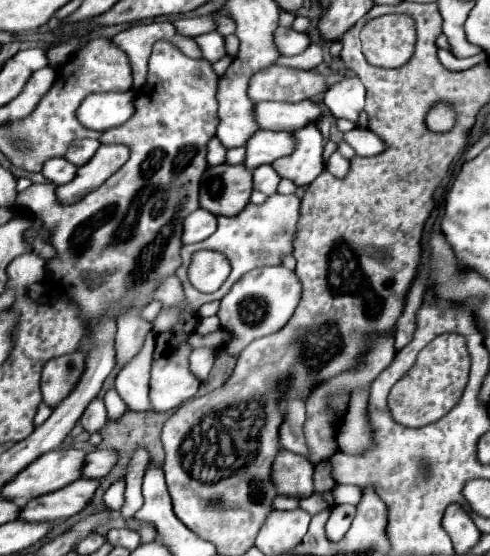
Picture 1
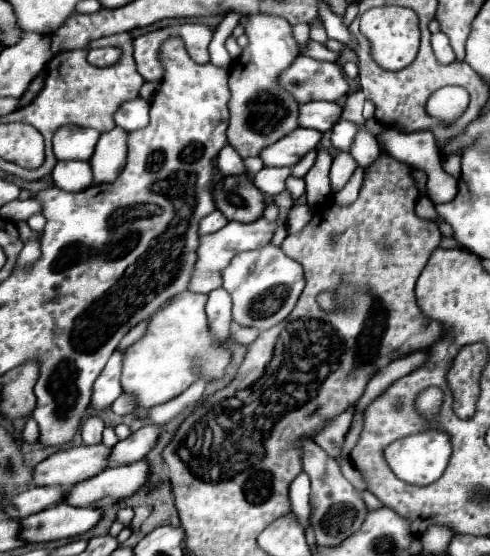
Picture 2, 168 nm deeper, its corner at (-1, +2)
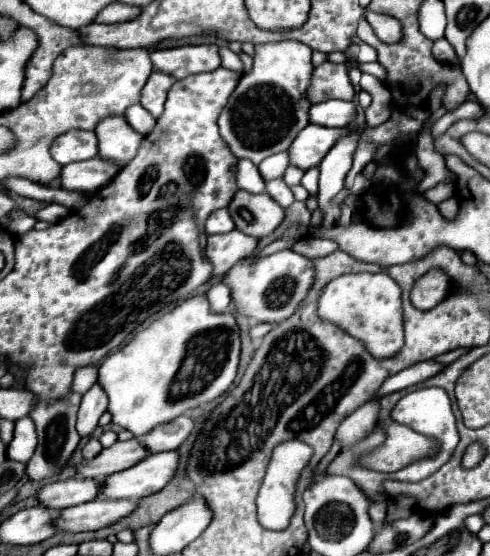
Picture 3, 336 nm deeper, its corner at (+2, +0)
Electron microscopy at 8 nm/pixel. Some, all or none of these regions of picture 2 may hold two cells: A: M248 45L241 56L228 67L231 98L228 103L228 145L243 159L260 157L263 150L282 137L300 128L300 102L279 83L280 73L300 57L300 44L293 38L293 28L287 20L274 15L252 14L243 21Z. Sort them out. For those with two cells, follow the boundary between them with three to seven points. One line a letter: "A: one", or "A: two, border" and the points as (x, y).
A: one

